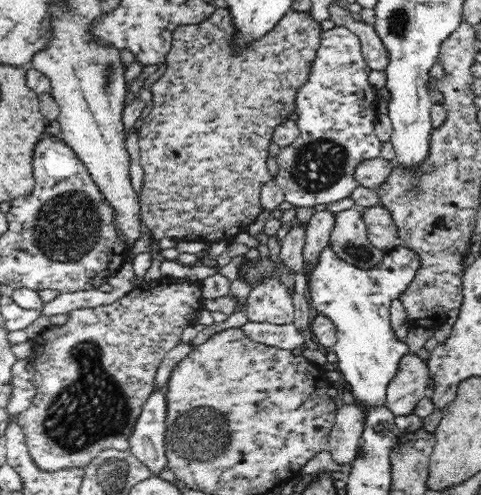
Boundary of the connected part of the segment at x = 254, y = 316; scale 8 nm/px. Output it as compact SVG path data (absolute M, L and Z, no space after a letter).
M278 277L261 279L251 289L243 310L251 322L286 325L294 321L292 294Z

